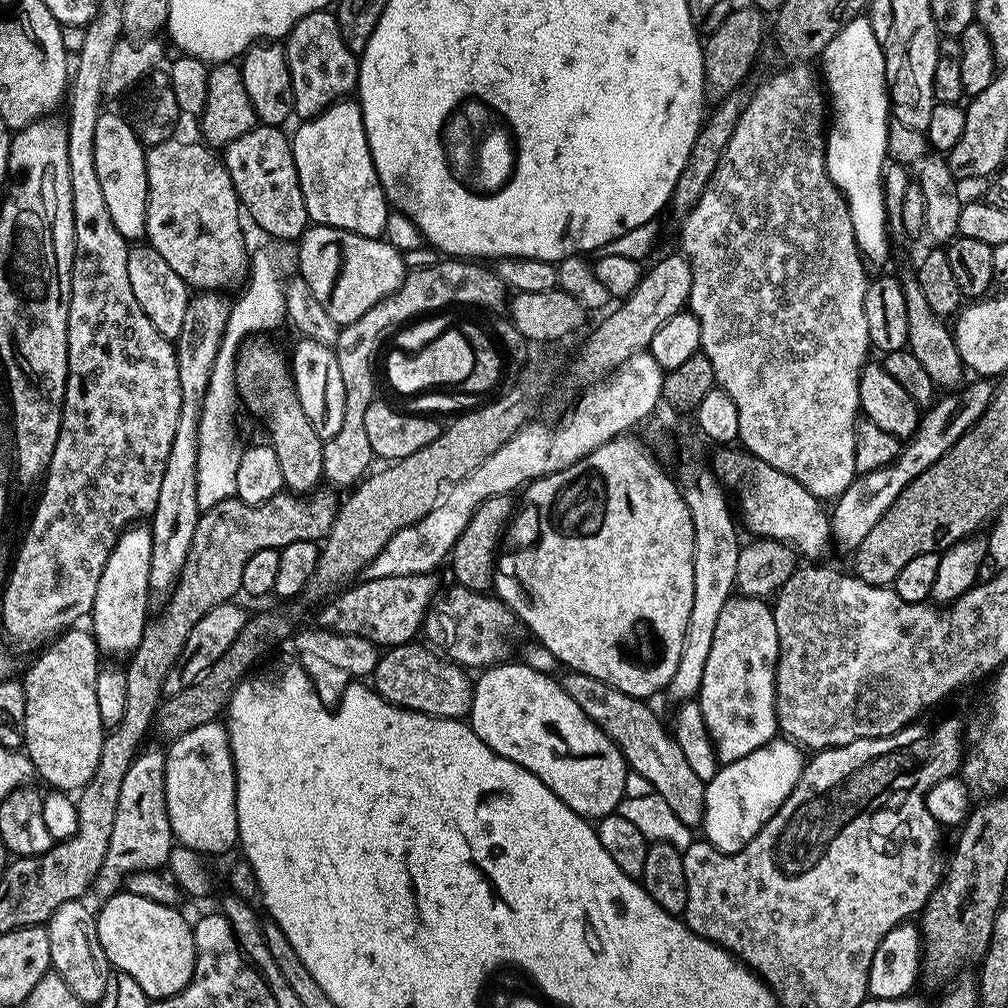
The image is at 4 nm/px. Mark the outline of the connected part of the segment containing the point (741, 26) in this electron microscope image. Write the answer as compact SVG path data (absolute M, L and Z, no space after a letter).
M755 6L733 7L714 31L707 33L704 46L704 94L709 101L719 102L741 87L764 44L765 13Z

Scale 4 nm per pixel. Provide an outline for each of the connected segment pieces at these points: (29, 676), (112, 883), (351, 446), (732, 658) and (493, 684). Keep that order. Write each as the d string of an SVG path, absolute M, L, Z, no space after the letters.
M80 626L59 633L44 650L22 676L26 694L23 751L30 758L35 775L41 776L49 789L72 794L88 785L102 754L106 729L94 695L102 653L91 631L83 632Z
M147 748L133 758L126 778L122 778L122 790L118 790L118 810L114 814L114 830L110 830L110 846L92 887L104 900L119 891L125 878L133 873L165 867L168 855L174 851L164 793L165 753L161 749L159 752L156 748Z
M440 258L437 264L428 264L425 268L416 268L407 273L404 281L386 298L382 298L362 318L354 322L343 325L334 345L334 351L338 358L338 366L342 373L342 387L346 389L346 411L342 413L342 427L339 428L338 434L334 438L324 441L322 450L322 470L324 471L323 479L329 480L333 484L331 487L351 489L353 486L360 484L368 476L371 466L374 463L374 457L370 450L370 437L366 434L366 410L377 399L376 392L376 351L380 348L380 343L391 334L392 331L403 329L405 326L413 323L417 318L425 314L436 314L441 310L448 310L451 304L473 304L476 308L500 308L509 303L510 289L503 284L498 278L498 274L491 268L483 268L483 263L473 262L468 258Z
M733 595L726 606L722 606L722 614L718 617L718 627L714 629L714 642L706 657L706 670L702 673L698 693L702 722L705 723L717 761L721 765L746 758L746 754L754 754L754 750L777 739L776 663L779 653L778 626L774 626L772 604L759 596Z
M501 662L483 669L480 677L475 677L472 685L472 705L467 714L474 734L498 754L518 762L526 770L533 772L553 794L570 810L585 818L601 818L615 813L620 808L620 800L625 799L624 787L629 774L628 763L620 753L620 747L601 730L566 694L555 675L539 673L523 662Z

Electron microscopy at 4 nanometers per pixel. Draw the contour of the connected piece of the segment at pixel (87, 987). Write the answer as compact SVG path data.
M71 900L58 906L48 920L47 937L50 939L49 963L67 985L74 991L76 997L85 1005L98 1004L106 990L106 982L112 973L105 951L98 940L96 915L93 909L84 905L83 901Z

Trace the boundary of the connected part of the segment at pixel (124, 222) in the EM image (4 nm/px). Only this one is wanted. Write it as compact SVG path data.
M101 111L98 126L94 126L94 167L98 170L98 183L106 198L106 210L110 210L110 222L118 234L129 242L145 239L146 230L146 145L140 139L137 129L132 128L116 112Z

